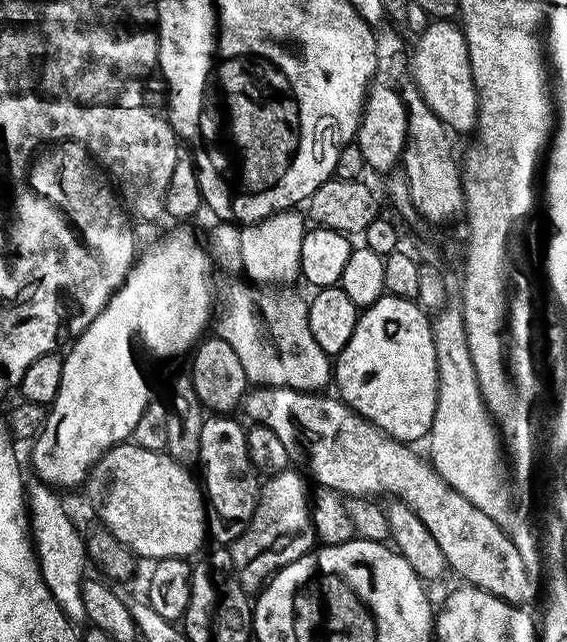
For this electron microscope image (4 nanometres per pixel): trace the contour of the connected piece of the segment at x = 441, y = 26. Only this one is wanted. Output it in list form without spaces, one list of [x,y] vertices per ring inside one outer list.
[[[433,19],[427,30],[419,33],[416,50],[410,56],[410,75],[416,80],[421,96],[430,110],[442,120],[452,132],[475,133],[476,119],[480,113],[480,99],[474,86],[472,63],[464,29],[451,19]]]

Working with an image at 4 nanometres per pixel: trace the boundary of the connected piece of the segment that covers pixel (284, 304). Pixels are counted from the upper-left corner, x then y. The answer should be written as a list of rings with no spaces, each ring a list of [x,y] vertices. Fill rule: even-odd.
[[[232,284],[228,288],[228,293],[224,296],[224,313],[219,313],[218,319],[214,324],[215,335],[221,336],[226,342],[230,342],[230,346],[234,346],[234,351],[238,354],[238,359],[242,361],[242,370],[246,370],[246,378],[249,385],[262,387],[292,387],[294,390],[304,392],[317,392],[327,389],[327,384],[334,376],[334,364],[330,357],[324,353],[322,346],[317,342],[316,335],[312,333],[312,323],[308,317],[309,301],[303,300],[298,293],[295,292],[295,287],[292,286],[258,286],[255,288],[252,284]]]

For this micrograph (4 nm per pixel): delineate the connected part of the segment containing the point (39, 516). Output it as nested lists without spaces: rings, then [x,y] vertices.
[[[36,486],[28,496],[26,516],[32,519],[30,536],[34,541],[34,555],[40,570],[43,587],[48,587],[50,595],[56,599],[56,604],[72,620],[80,620],[84,615],[81,587],[86,579],[86,550],[82,540],[76,537],[76,528],[64,509],[64,504],[56,496],[57,493],[46,486]]]

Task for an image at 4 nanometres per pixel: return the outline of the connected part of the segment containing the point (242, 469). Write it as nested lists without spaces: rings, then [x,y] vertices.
[[[228,414],[209,415],[202,426],[200,450],[194,457],[195,463],[200,463],[198,483],[206,505],[207,535],[211,539],[213,536],[220,540],[216,542],[224,546],[231,545],[232,541],[248,529],[254,518],[256,504],[262,495],[262,484],[250,458],[245,425],[242,426],[232,419],[236,418]]]

